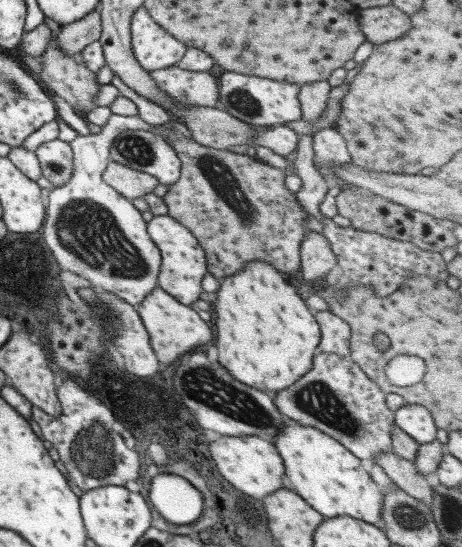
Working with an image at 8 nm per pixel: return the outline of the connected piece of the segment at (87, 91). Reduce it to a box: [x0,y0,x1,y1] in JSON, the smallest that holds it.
[38,37,100,114]

